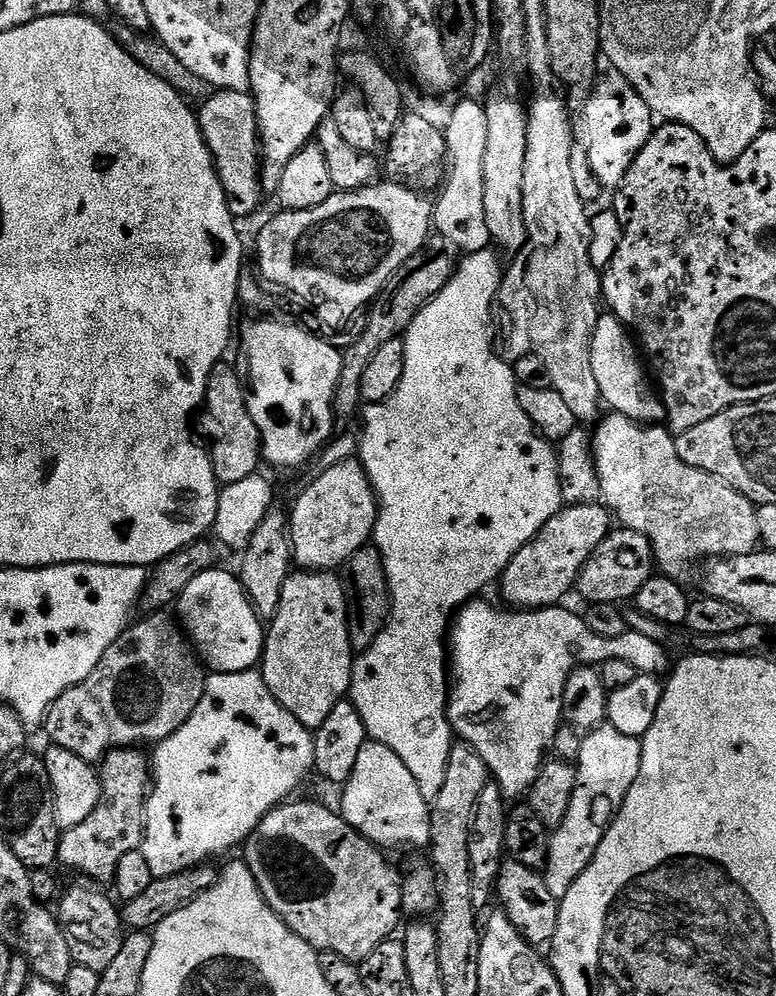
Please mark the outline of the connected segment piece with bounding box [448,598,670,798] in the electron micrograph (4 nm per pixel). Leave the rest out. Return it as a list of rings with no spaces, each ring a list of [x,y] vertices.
[[[477,598],[459,609],[450,625],[450,664],[454,669],[454,683],[448,697],[448,721],[452,723],[453,733],[471,746],[482,762],[486,762],[491,779],[499,784],[506,798],[523,797],[538,778],[540,767],[552,747],[554,734],[562,723],[562,694],[566,690],[566,678],[570,678],[573,670],[581,666],[599,666],[616,656],[645,656],[648,660],[656,660],[657,673],[667,673],[670,668],[670,653],[658,646],[658,642],[631,630],[607,640],[586,626],[583,615],[576,613],[575,616],[564,607],[499,612],[484,598]]]

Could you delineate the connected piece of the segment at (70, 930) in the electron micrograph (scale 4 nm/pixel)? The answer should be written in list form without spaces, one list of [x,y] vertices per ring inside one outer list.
[[[92,882],[80,883],[84,884],[74,885],[65,896],[63,893],[59,897],[58,919],[60,927],[66,934],[66,943],[70,946],[73,961],[90,970],[105,972],[110,966],[110,962],[114,962],[114,957],[122,950],[122,942],[126,935],[124,917],[117,901],[111,895],[108,897],[104,893],[107,891],[101,890]]]

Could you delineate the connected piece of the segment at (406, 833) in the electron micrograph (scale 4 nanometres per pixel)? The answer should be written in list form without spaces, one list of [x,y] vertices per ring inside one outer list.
[[[369,742],[362,746],[358,762],[354,762],[354,774],[342,786],[344,797],[338,811],[355,832],[366,837],[370,843],[381,849],[424,848],[430,845],[430,801],[422,798],[418,782],[394,750],[385,744]]]

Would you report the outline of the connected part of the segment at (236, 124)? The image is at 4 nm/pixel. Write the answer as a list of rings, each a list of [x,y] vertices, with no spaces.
[[[213,91],[199,105],[198,119],[202,138],[212,155],[212,161],[226,194],[226,206],[230,206],[233,220],[243,222],[260,208],[266,193],[260,181],[260,131],[258,130],[258,110],[251,91]]]

